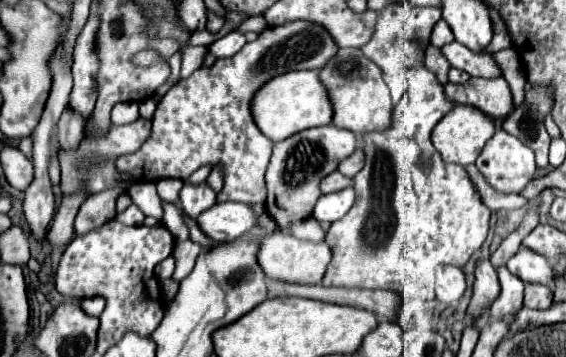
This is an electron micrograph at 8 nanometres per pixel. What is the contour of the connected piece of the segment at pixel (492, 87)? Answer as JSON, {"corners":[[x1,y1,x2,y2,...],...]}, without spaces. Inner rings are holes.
{"corners":[[470,77,466,83,460,85,448,83,444,91,452,101,474,105,492,119,506,115,512,109,512,93,504,77,494,79]]}

